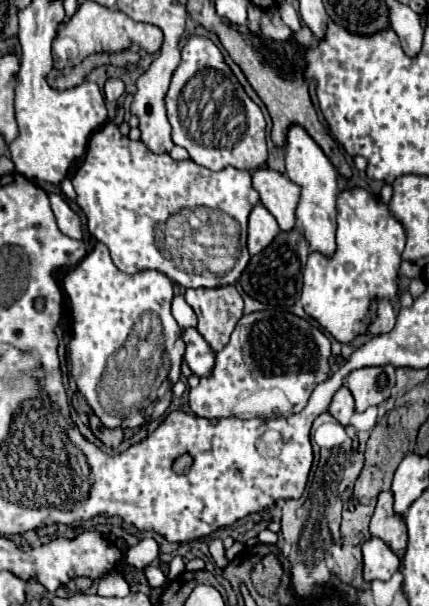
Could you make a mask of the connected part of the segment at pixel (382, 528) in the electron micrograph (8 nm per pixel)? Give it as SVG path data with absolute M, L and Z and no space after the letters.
M380 492L376 512L370 522L372 536L382 538L388 542L392 550L406 550L408 548L408 534L406 524L400 514L394 510L394 496L392 492Z

